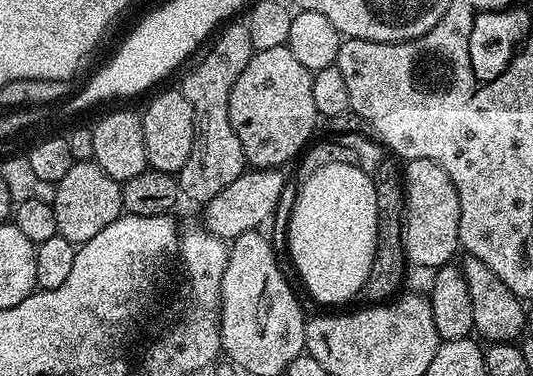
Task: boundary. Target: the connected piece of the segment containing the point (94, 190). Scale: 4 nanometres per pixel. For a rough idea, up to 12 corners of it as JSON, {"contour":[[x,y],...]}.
{"contour":[[93,160],[56,182],[58,236],[75,247],[123,216],[122,187]]}

